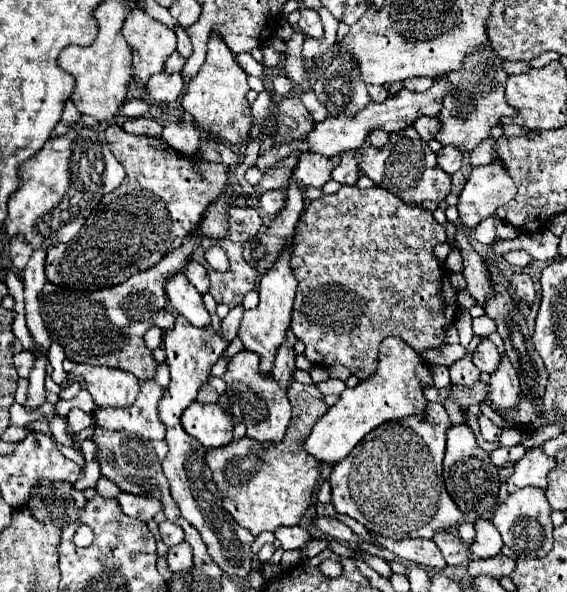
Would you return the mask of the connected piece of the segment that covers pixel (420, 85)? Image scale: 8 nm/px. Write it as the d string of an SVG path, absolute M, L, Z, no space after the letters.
M417 77L417 79L403 81L405 89L411 89L411 91L427 91L433 83L435 83L435 79L429 79L429 77Z

